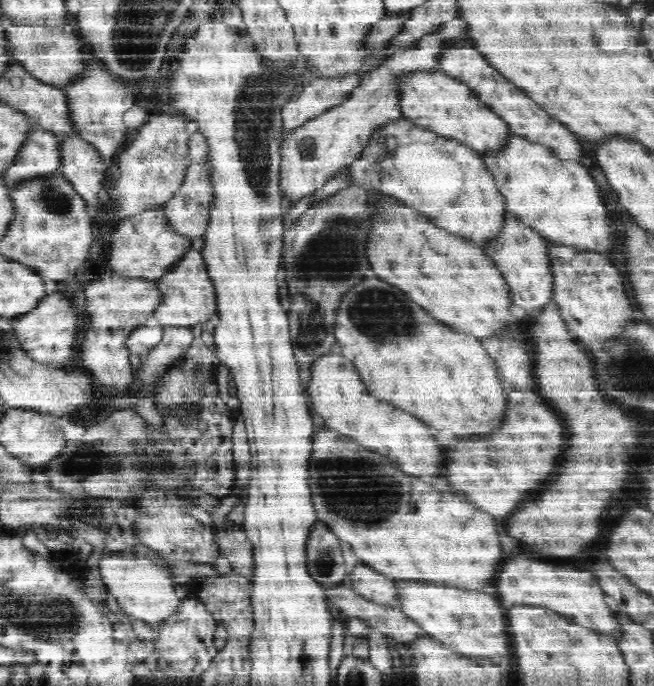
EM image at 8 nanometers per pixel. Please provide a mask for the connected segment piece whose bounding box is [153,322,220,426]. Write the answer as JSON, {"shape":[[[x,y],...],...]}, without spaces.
{"shape":[[[202,323],[194,325],[191,329],[193,333],[191,345],[173,362],[172,366],[160,374],[154,389],[153,401],[158,412],[165,418],[186,421],[187,426],[200,422],[200,412],[204,410],[204,398],[206,398],[206,382],[217,384],[216,376],[220,366],[215,352],[210,351],[202,341]]]}

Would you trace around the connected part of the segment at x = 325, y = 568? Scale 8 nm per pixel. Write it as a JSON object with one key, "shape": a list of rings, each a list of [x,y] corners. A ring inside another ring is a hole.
{"shape":[[[315,524],[307,544],[308,568],[320,584],[331,586],[345,583],[346,564],[340,549],[340,537],[327,526]]]}

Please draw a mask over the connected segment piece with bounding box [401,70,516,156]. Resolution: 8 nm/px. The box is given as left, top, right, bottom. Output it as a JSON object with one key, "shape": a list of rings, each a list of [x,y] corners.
{"shape":[[[442,70],[434,76],[434,72],[430,74],[414,74],[416,80],[412,80],[410,84],[410,76],[408,80],[402,84],[402,112],[406,119],[410,119],[414,124],[420,125],[425,129],[435,132],[443,137],[452,137],[470,148],[473,148],[481,155],[500,154],[502,150],[508,148],[512,136],[515,136],[514,131],[510,128],[508,121],[500,116],[500,113],[494,111],[492,107],[483,104],[479,97],[472,96],[472,90],[458,80],[452,80],[451,76],[446,75]]]}

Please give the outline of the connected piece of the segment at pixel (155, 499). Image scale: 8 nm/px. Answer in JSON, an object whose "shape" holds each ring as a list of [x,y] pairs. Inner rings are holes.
{"shape":[[[150,492],[137,499],[152,509],[152,516],[148,520],[144,520],[144,524],[140,526],[140,530],[144,530],[144,542],[158,556],[165,559],[170,558],[180,560],[180,562],[192,560],[192,562],[198,562],[198,564],[202,564],[202,562],[210,562],[211,564],[222,556],[220,547],[212,538],[213,531],[211,529],[181,512],[184,499],[190,499],[190,497],[180,492],[176,495]],[[154,514],[156,514],[156,518],[154,518]]]}

